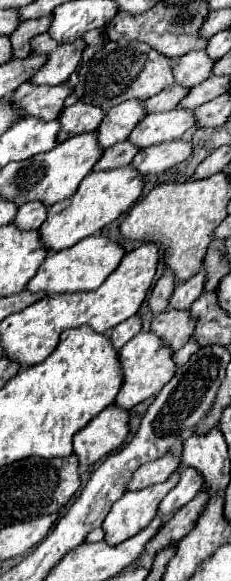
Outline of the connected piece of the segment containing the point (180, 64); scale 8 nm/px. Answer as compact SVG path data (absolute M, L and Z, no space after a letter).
M190 51L188 55L182 55L174 65L174 83L184 83L184 87L196 87L204 79L210 77L214 61L206 55L206 51Z

